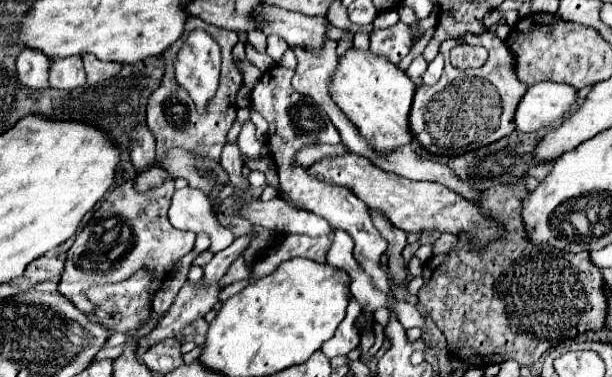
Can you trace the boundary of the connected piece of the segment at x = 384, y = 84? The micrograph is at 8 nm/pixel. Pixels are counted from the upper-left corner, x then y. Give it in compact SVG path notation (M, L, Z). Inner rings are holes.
M348 50L338 60L338 70L332 80L332 98L340 110L360 128L360 136L376 148L378 156L388 156L398 146L412 142L412 132L408 128L408 112L412 108L412 96L416 92L414 82L394 64L372 52Z

